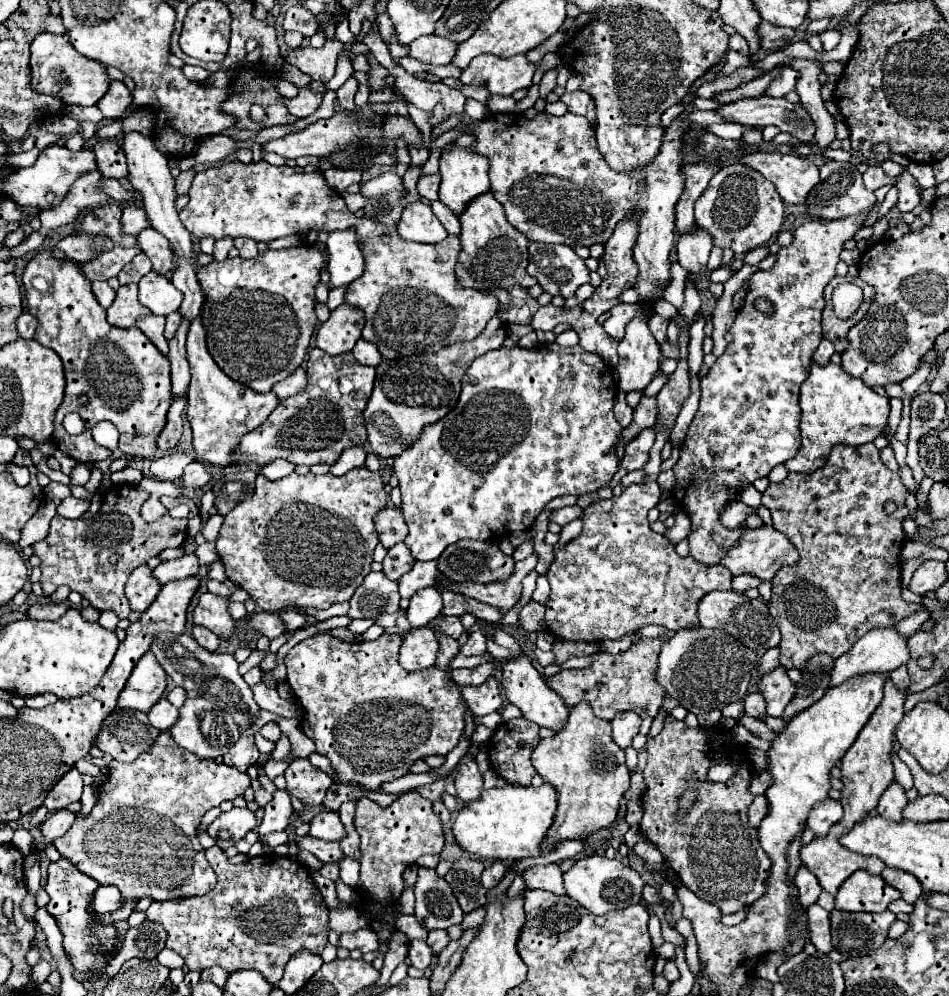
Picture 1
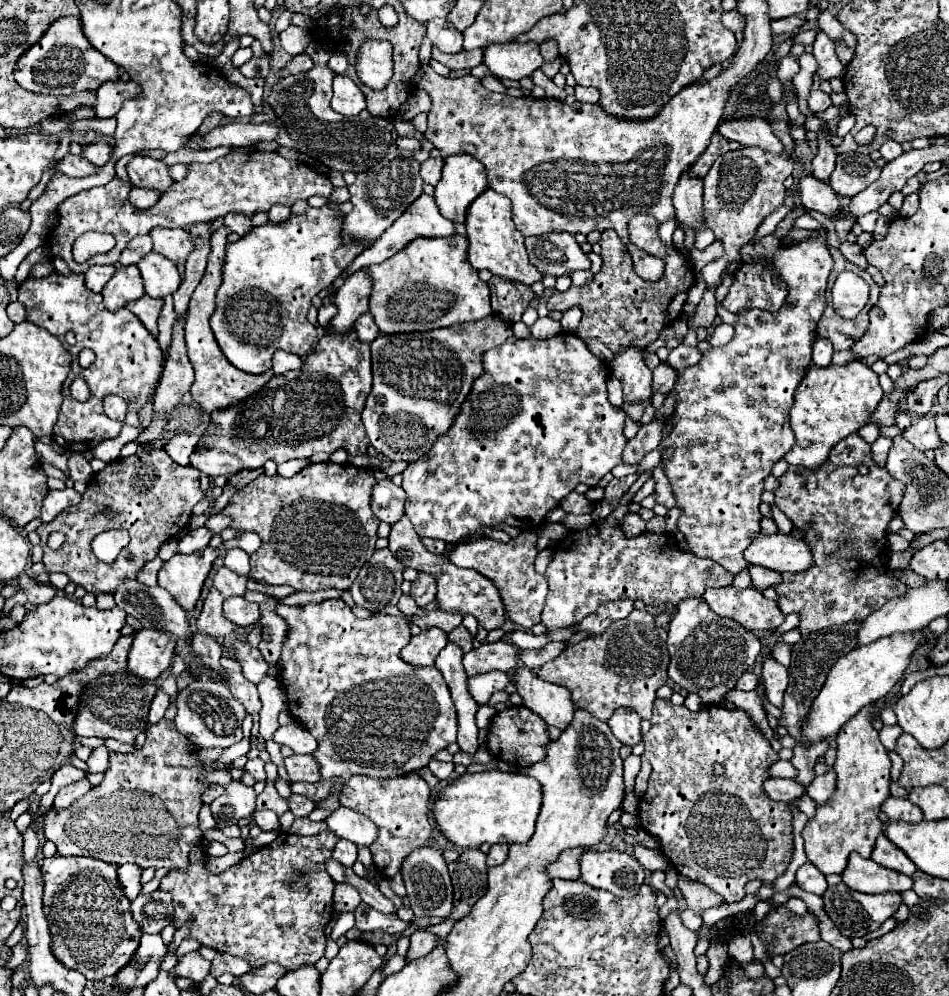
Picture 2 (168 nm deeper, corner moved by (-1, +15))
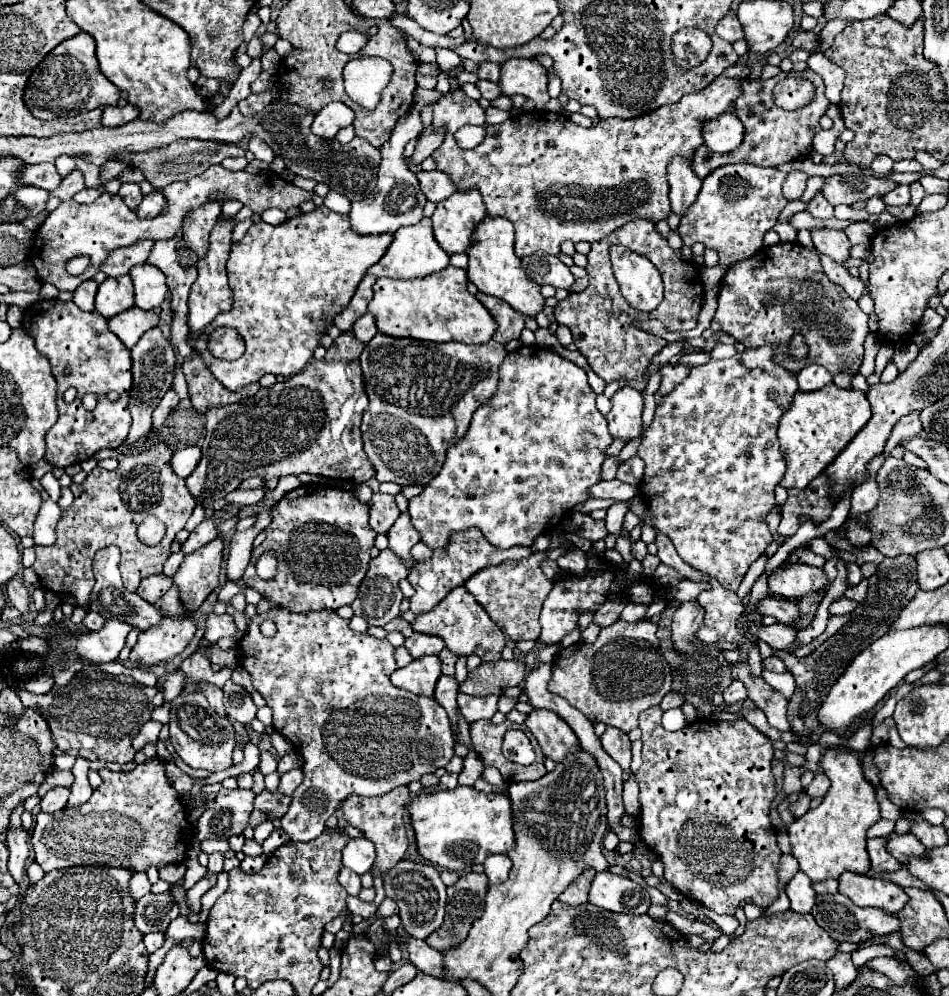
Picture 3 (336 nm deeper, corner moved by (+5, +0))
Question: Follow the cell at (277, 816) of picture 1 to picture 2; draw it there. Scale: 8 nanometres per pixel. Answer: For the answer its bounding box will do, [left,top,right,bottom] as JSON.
[255,810,279,830]

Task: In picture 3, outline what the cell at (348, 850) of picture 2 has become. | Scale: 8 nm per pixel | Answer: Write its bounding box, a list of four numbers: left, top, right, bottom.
[339,867,361,895]

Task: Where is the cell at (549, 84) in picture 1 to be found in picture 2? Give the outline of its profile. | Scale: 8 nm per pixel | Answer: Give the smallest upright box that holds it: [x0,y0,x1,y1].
[541,40,559,62]

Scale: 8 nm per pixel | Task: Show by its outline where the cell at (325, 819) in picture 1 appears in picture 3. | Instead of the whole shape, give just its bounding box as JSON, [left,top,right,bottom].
[343,837,375,875]

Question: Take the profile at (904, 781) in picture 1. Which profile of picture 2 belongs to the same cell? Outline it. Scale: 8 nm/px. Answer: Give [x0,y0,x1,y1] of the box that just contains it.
[879,726,901,750]

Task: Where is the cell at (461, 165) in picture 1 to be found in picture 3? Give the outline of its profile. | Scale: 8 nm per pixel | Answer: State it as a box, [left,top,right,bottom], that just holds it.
[433,191,485,255]

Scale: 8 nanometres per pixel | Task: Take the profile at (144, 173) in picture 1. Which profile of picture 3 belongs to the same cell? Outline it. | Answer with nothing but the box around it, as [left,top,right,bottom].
[117,183,143,211]

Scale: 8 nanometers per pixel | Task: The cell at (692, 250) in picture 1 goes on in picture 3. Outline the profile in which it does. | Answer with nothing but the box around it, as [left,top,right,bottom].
[667,157,701,217]

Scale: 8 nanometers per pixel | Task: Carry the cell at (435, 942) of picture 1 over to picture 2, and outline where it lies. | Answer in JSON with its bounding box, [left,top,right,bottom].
[407,930,437,962]

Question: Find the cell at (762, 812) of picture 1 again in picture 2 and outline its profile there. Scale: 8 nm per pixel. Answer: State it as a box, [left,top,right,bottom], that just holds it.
[763,778,805,804]

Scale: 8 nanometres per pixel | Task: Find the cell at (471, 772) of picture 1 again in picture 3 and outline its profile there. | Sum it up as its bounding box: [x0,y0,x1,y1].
[435,675,459,731]

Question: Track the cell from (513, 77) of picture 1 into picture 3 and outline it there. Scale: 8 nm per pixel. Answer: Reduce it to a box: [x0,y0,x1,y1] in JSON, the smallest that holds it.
[499,59,549,109]

